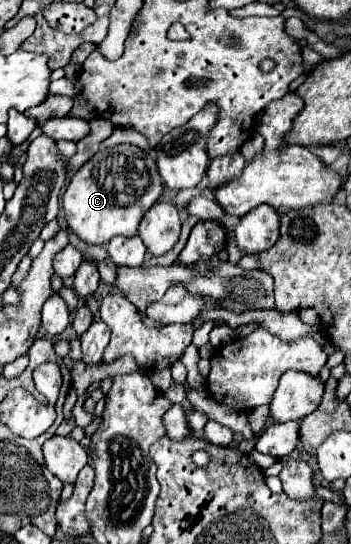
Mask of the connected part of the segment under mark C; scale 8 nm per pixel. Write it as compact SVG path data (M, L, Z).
M117 144L113 148L103 148L71 178L63 194L65 220L69 230L75 232L87 244L107 244L111 240L107 244L107 250L115 266L135 268L143 264L147 254L143 240L135 236L137 226L143 214L159 200L161 192L163 182L159 180L153 154L143 152L133 144Z

